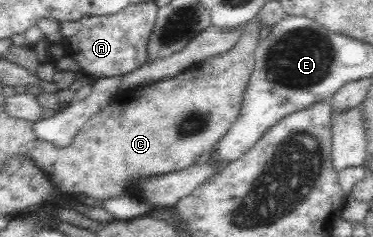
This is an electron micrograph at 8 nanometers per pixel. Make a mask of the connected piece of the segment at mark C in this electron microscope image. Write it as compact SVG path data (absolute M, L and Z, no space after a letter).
M255 18L247 31L227 52L210 56L183 72L157 82L131 90L120 91L101 112L97 112L83 130L75 136L69 148L56 148L54 144L37 138L31 142L31 159L46 172L59 193L85 194L102 201L120 194L134 193L132 180L137 177L167 174L193 165L197 156L203 156L229 132L241 112L249 78L255 66L255 49L261 27Z

